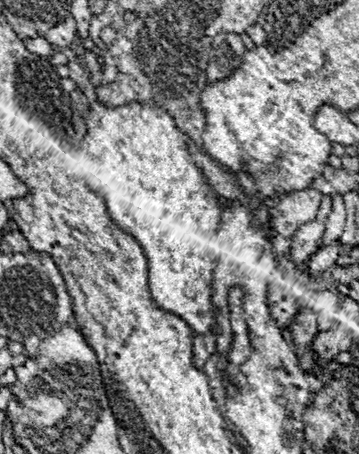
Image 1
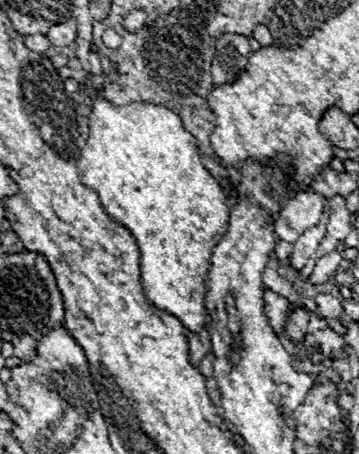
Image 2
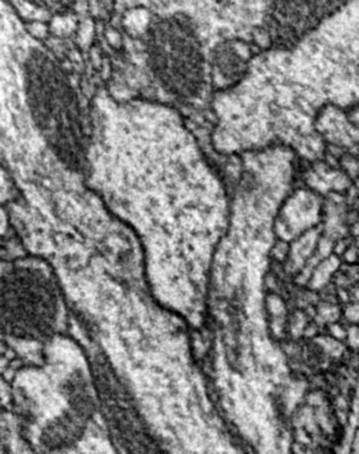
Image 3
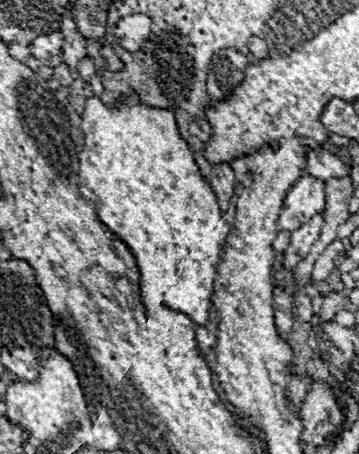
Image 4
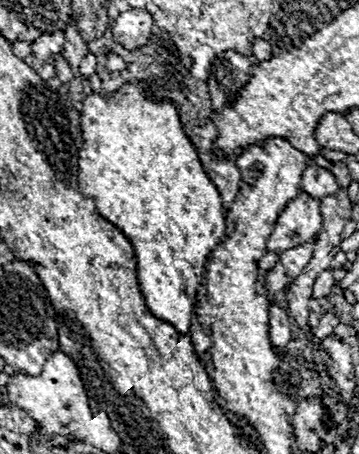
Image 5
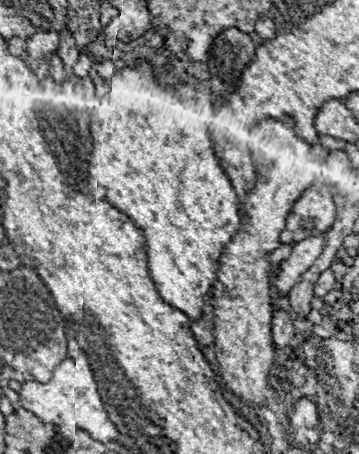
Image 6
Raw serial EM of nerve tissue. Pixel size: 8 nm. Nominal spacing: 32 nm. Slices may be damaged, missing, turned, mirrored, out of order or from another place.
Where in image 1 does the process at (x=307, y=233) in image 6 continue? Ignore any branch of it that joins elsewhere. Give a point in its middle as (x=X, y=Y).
(x=296, y=209)

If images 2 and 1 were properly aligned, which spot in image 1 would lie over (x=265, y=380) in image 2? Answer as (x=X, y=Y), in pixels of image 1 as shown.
(x=270, y=382)

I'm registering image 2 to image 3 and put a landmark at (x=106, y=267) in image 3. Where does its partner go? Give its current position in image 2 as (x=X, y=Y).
(x=101, y=268)

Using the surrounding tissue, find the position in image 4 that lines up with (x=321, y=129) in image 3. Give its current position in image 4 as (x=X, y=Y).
(x=327, y=121)

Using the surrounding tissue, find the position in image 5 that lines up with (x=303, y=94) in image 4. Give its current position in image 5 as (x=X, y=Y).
(x=308, y=92)

